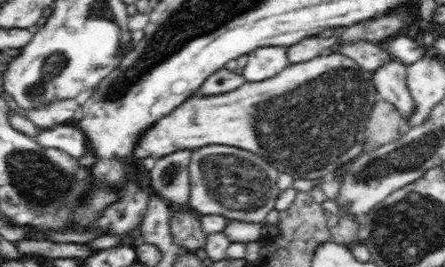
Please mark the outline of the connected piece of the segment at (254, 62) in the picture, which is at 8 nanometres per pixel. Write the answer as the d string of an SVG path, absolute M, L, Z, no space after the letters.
M262 46L248 54L248 61L240 71L246 81L260 81L272 78L289 64L285 46Z

